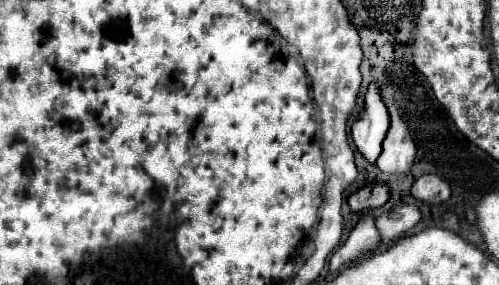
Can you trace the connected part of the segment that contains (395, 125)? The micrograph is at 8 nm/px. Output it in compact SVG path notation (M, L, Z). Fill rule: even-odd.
M381 94L381 98L389 110L391 124L383 140L383 152L377 158L377 166L379 170L389 174L407 174L415 160L415 142L411 138L405 116L401 114L401 108L385 94Z

